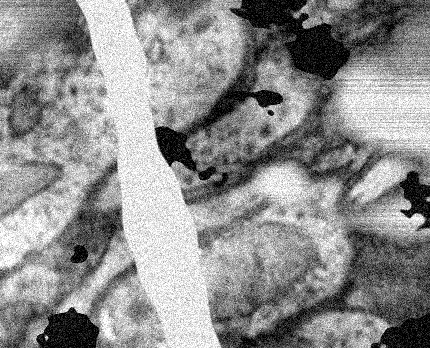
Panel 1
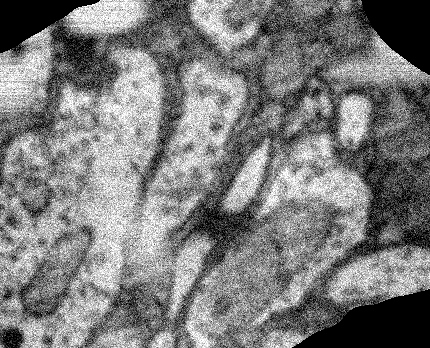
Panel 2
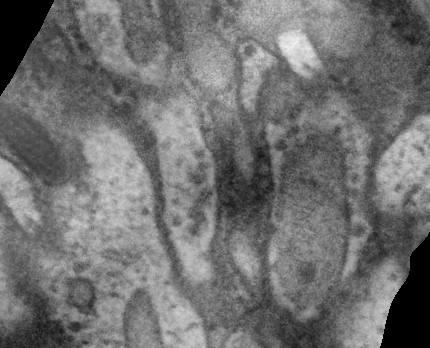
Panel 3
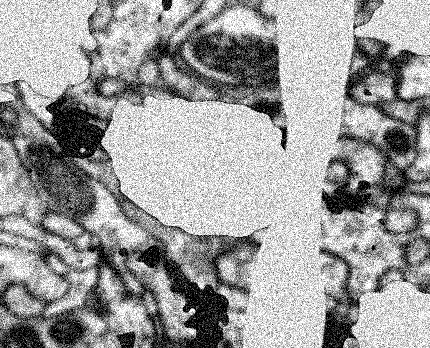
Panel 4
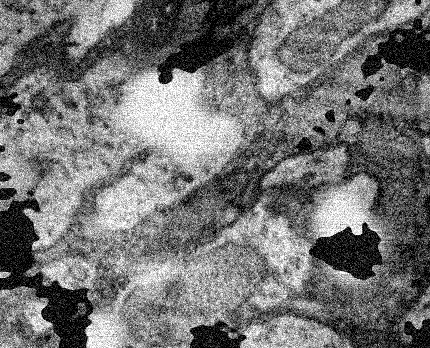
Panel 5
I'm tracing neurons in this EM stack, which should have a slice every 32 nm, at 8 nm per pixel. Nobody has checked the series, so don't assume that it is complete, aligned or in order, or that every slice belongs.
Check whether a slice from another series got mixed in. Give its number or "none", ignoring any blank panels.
4

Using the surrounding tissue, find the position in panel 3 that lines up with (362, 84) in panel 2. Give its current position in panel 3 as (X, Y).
(282, 8)

